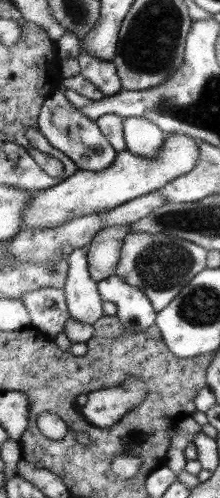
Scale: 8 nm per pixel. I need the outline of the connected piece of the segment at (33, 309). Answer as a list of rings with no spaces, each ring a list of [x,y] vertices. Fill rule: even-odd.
[[[53,287],[37,288],[21,294],[21,303],[30,317],[30,327],[51,340],[61,334],[69,318],[64,290]]]

